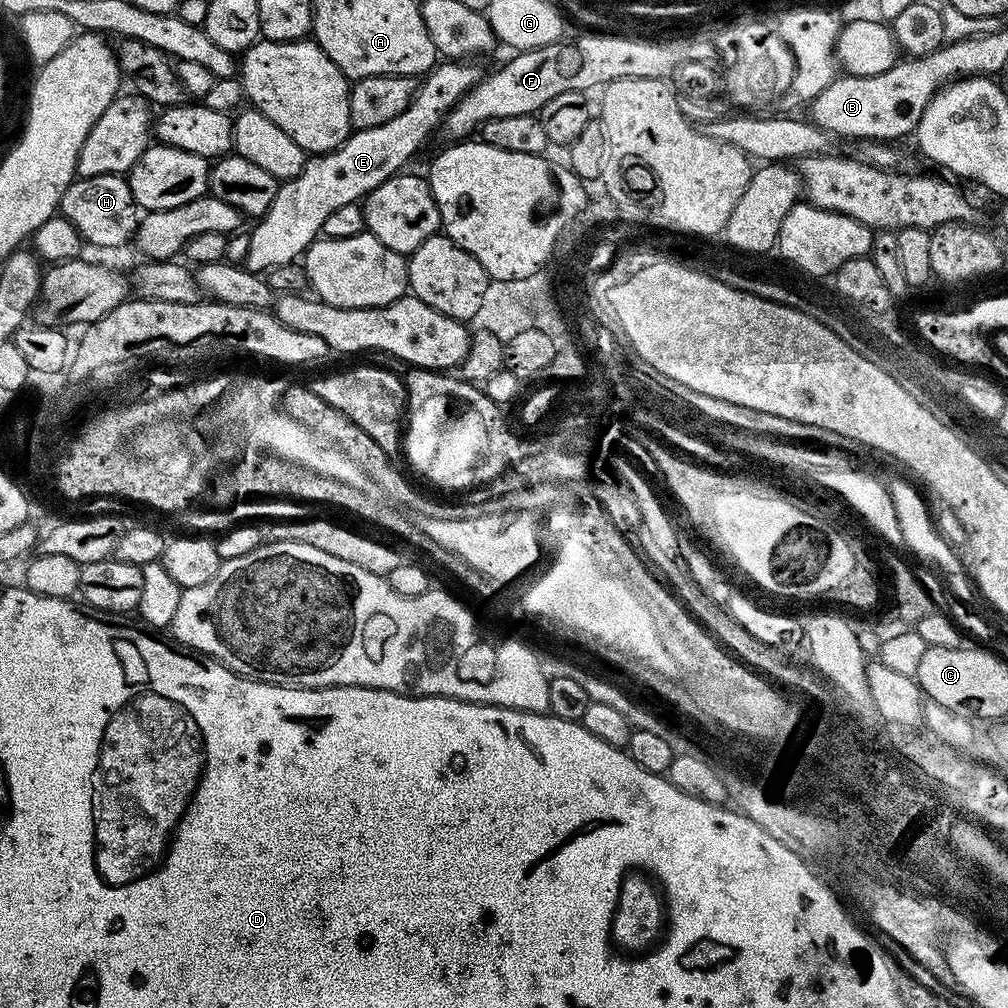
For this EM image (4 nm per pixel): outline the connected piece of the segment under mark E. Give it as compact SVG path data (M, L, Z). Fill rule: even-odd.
M440 62L423 77L414 98L398 118L382 122L370 130L356 130L333 152L312 154L294 178L283 181L276 189L270 210L255 221L256 229L249 235L249 250L242 267L257 274L267 273L283 264L295 264L323 233L326 218L341 206L363 201L382 182L397 175L400 168L439 129L444 116L463 95L482 79L476 62Z

